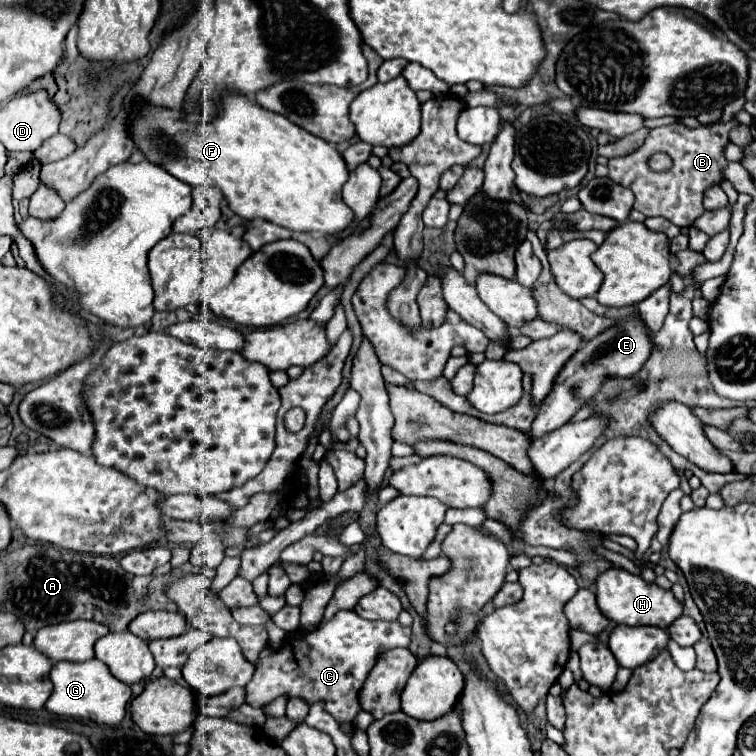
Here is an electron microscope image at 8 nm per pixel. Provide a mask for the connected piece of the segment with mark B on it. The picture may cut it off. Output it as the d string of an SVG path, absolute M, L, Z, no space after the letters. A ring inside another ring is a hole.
M733 118L729 122L717 122L711 126L687 128L685 124L669 124L661 128L653 128L645 138L643 146L623 158L609 160L609 178L635 194L635 210L645 216L661 216L673 222L679 228L687 228L691 220L701 216L703 194L711 186L719 186L725 182L723 170L729 160L725 158L725 148L729 146L729 132L737 128L739 122ZM653 152L667 152L673 158L673 168L661 174L655 174L647 168L647 158ZM631 160L631 162L625 162Z

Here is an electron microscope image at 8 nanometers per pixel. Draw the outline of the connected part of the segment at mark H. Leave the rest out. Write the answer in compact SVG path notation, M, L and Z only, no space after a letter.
M609 568L595 580L597 606L609 620L627 626L659 626L667 628L675 618L681 616L683 606L677 602L671 590L663 590L657 584L645 582L641 576L635 576L623 568Z

